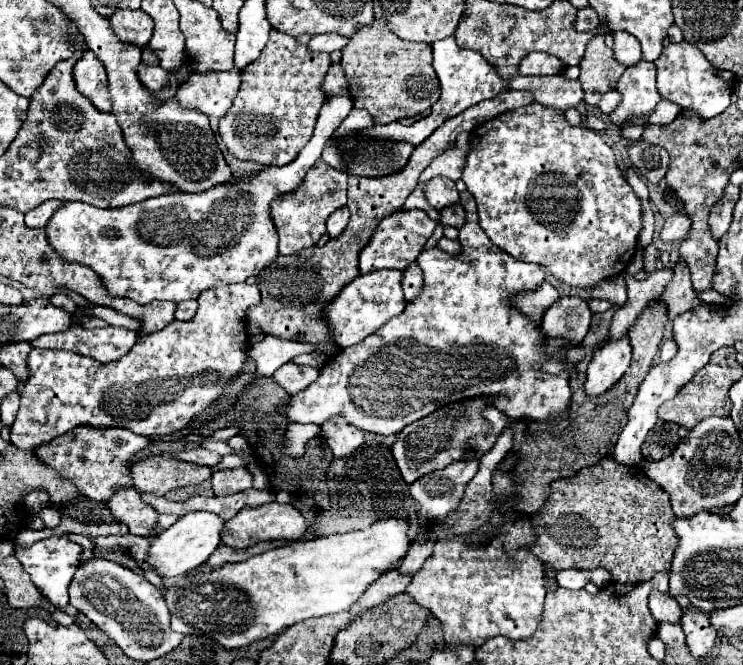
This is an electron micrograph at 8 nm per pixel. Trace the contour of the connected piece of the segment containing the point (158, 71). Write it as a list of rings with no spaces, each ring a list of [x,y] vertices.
[[[140,64],[138,68],[138,76],[140,76],[140,84],[144,84],[144,88],[156,92],[156,90],[162,90],[166,84],[168,84],[168,72],[160,66],[146,66],[146,64]]]

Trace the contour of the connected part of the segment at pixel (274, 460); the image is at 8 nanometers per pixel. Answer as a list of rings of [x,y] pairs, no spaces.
[[[272,376],[252,378],[250,386],[244,392],[240,392],[238,400],[226,412],[222,412],[218,416],[210,416],[206,424],[188,426],[180,434],[204,434],[206,436],[206,434],[212,434],[218,428],[240,426],[242,434],[246,436],[246,440],[250,444],[250,450],[252,450],[256,462],[260,464],[260,468],[270,478],[270,490],[272,492],[286,490],[286,492],[292,494],[292,498],[308,496],[316,504],[330,504],[324,472],[332,464],[332,458],[334,458],[332,450],[328,448],[328,444],[324,444],[324,438],[312,438],[306,444],[306,454],[302,458],[288,458],[280,450],[280,442],[282,442],[286,426],[288,426],[286,418],[276,412],[276,406],[282,404],[282,402],[288,402],[288,392],[284,392],[284,388],[280,388],[280,384],[276,384],[276,380]]]

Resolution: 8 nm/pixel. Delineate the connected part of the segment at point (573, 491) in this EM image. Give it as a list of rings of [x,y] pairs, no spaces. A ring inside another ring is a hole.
[[[610,456],[602,458],[596,466],[588,466],[588,468],[582,468],[578,470],[574,476],[570,478],[560,478],[556,482],[550,484],[550,494],[544,502],[544,506],[532,516],[532,526],[534,526],[534,532],[536,532],[536,544],[530,548],[534,556],[538,556],[538,560],[542,560],[544,564],[550,564],[554,570],[566,570],[566,568],[606,568],[610,574],[612,574],[612,580],[614,582],[620,582],[620,584],[638,584],[638,582],[646,582],[650,580],[656,572],[668,572],[670,570],[670,562],[672,562],[672,556],[674,556],[674,550],[678,546],[678,536],[676,532],[672,530],[672,520],[674,518],[674,512],[670,508],[670,496],[660,488],[656,486],[638,466],[622,466],[618,462],[614,462]]]

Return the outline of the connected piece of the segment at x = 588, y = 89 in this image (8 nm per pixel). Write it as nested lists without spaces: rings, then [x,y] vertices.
[[[596,36],[592,38],[592,42],[586,46],[586,54],[580,62],[580,84],[582,84],[582,90],[584,90],[584,100],[592,106],[596,106],[602,98],[602,94],[606,94],[608,90],[614,90],[616,84],[618,84],[618,78],[624,74],[626,66],[622,66],[616,58],[614,58],[614,52],[604,44],[604,36]]]

